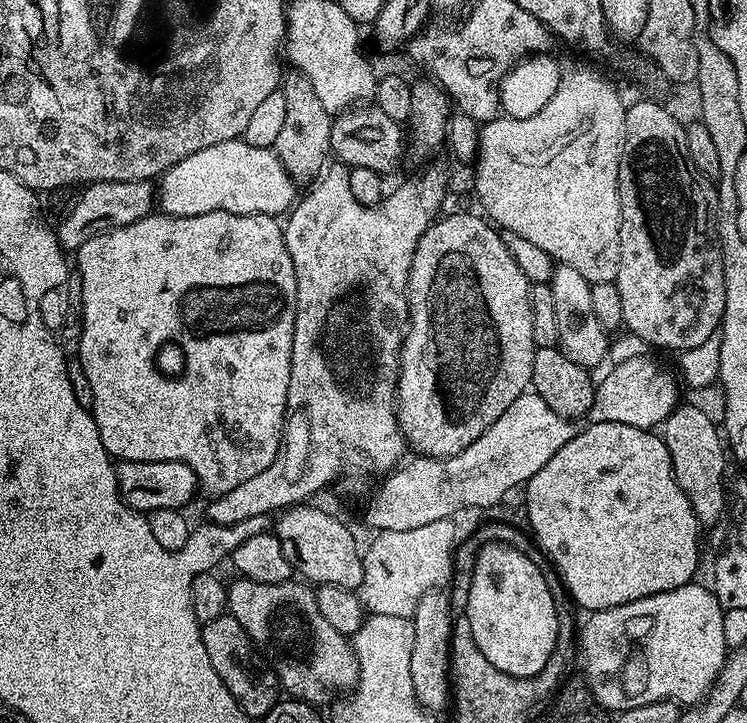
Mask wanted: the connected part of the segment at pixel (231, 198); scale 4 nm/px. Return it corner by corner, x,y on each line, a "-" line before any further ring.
241,138
206,146
182,158
182,162
169,168
158,184
158,204
169,216
193,216
207,212
229,212
230,214
253,216
261,212
263,216
280,218
297,203
296,188
298,188
297,181
293,180
292,175
284,169
272,148
250,146

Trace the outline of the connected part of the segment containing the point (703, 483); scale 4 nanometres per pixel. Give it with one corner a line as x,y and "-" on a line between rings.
684,404
681,406
681,408
677,408
676,406
671,409
669,416
666,417
664,422
662,423
662,439
664,441
664,445
666,446
666,450
668,451
670,458
672,459
672,469
674,470
674,474
676,475
678,486
682,486
682,490
690,498
692,508
693,510
695,510
697,518
699,518
699,520
702,522
718,519
719,516
724,512
724,452
726,456
726,444
722,439
722,432
718,427
717,421
715,424
715,422
712,421
711,418
708,417
707,414
704,413
703,410
700,409
696,404

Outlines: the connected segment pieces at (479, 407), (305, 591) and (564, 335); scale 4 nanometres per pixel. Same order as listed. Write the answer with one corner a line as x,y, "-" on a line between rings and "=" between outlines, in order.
456,212
453,216
443,216
441,215
425,230
414,250
414,262
410,266
408,279
408,322
404,344
400,347
400,377
396,383
396,423
400,425
400,432
404,435
407,447
411,451
413,448
413,453
433,456
436,460
466,450
466,446
470,446
490,425
498,422
498,418
502,418
510,402
517,400
523,392
529,391
534,370
534,354
537,349
532,325
532,296
530,291
528,292
530,281
526,274
522,274
520,265
511,251
504,252
501,256
496,253
504,248
503,242
500,241
501,233
480,214
471,216
468,212
=
236,578
228,584
227,611
247,630
253,641
269,640
272,643
272,652
280,659
280,665
274,668
279,687
283,691
285,688
291,699
321,706
335,692
355,689
360,663
353,645
349,637
334,630
334,626
322,618
316,593
307,583
296,578
277,584
=
557,267
553,271
550,281
550,299
554,308
554,318
558,318
558,347
570,362
578,362
578,366
589,370
596,370
600,363
605,363
609,355
610,340
604,327
594,315
594,302
592,301
592,285
578,270

